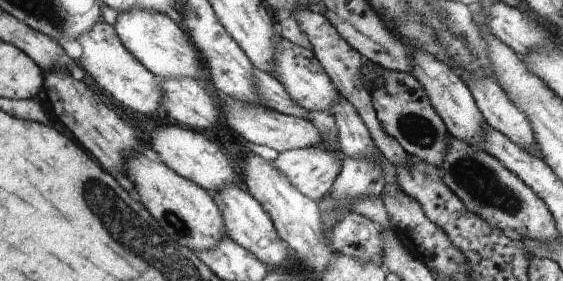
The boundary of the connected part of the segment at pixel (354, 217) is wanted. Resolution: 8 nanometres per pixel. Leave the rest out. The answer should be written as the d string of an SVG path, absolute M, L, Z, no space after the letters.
M354 211L348 212L333 225L330 239L336 252L381 264L381 233L369 217Z

